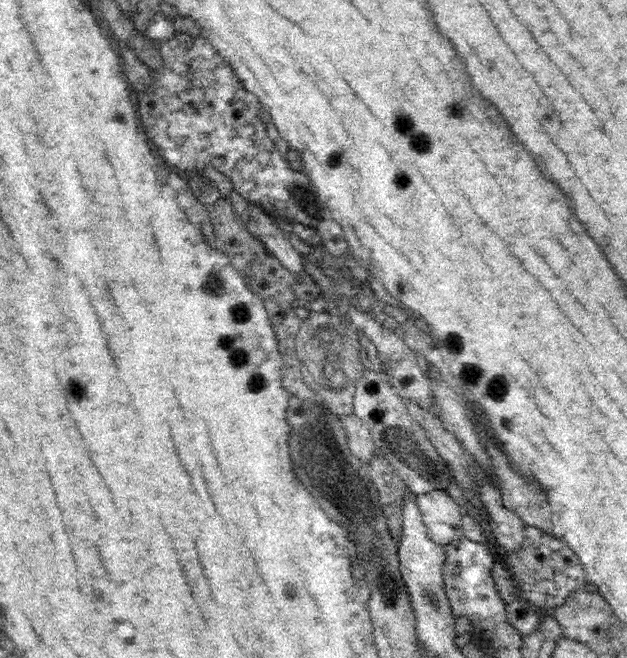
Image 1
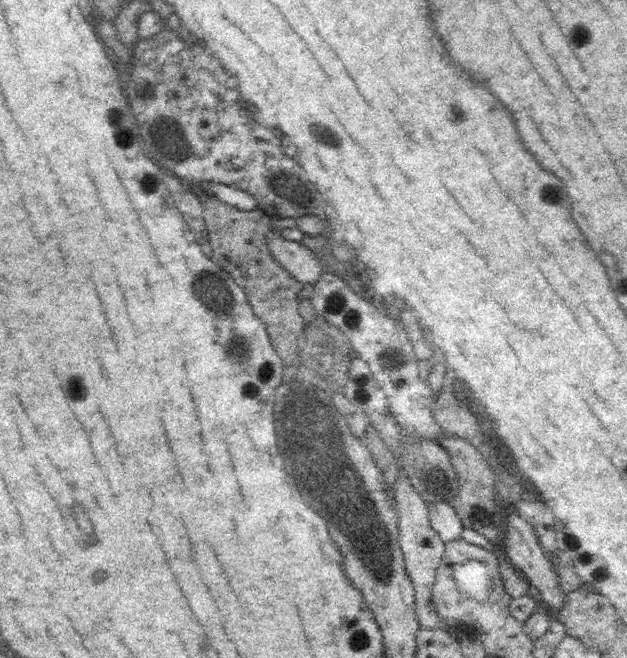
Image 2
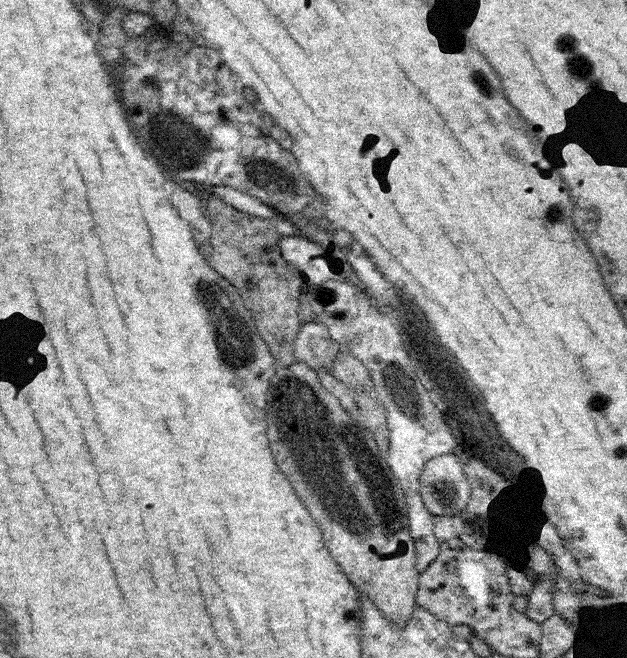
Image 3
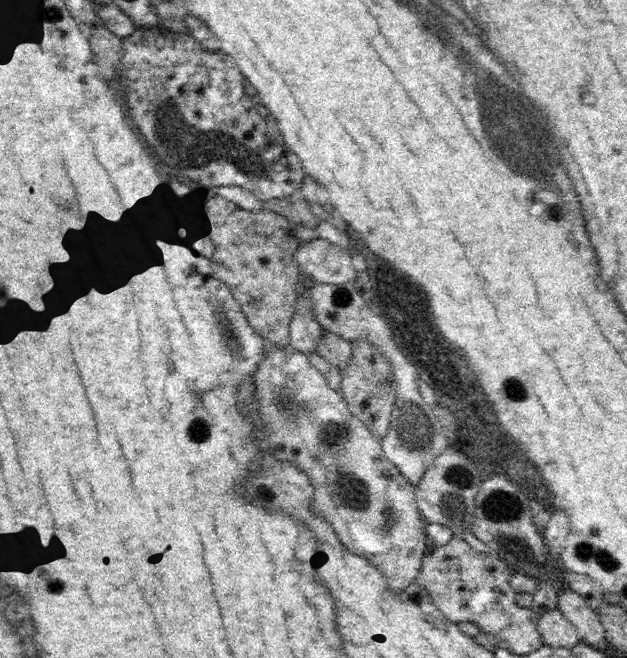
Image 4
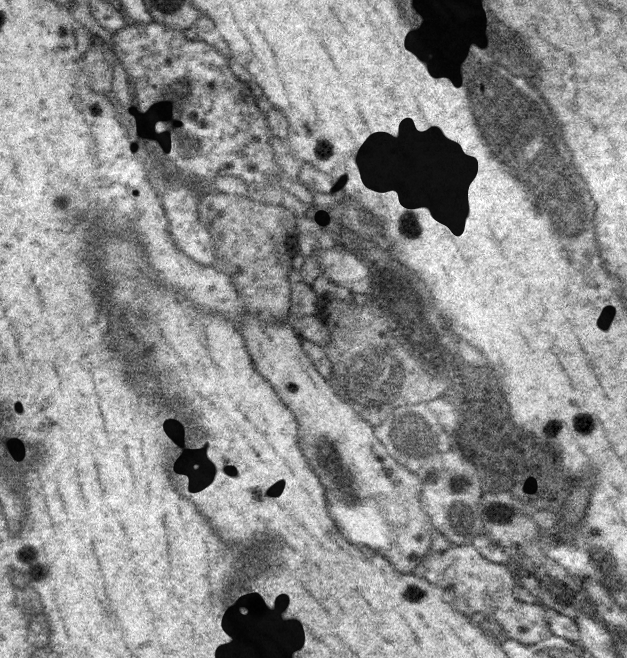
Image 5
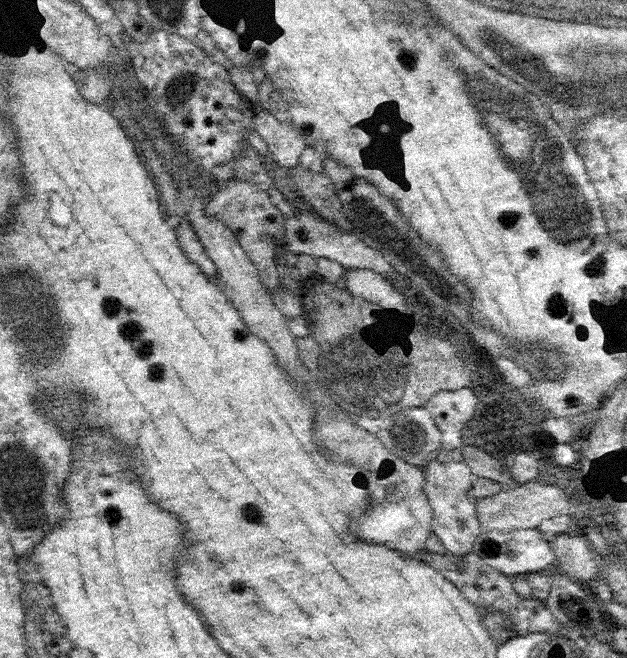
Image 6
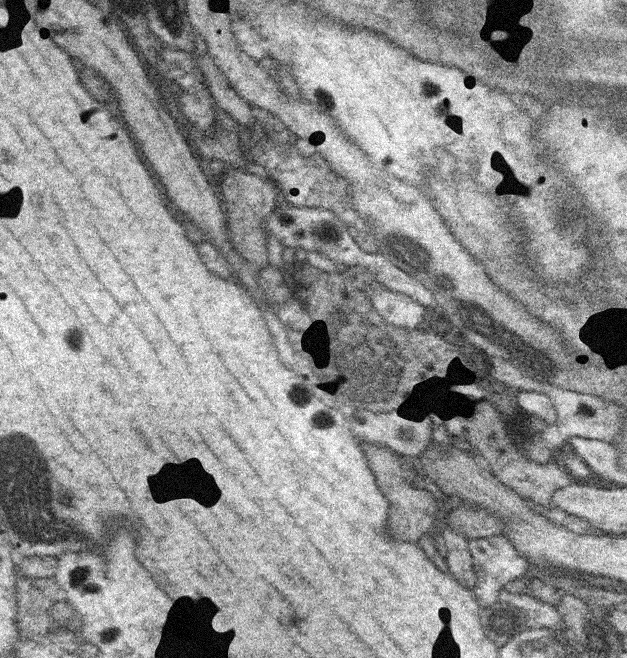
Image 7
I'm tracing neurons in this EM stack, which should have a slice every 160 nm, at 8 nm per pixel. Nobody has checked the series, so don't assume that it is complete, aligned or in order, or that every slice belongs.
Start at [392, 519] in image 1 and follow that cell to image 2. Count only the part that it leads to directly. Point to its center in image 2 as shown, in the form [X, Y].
[380, 452]

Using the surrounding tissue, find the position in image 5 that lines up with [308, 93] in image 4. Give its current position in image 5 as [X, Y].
[308, 93]

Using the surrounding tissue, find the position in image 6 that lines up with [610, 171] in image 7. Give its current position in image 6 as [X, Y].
[610, 171]

